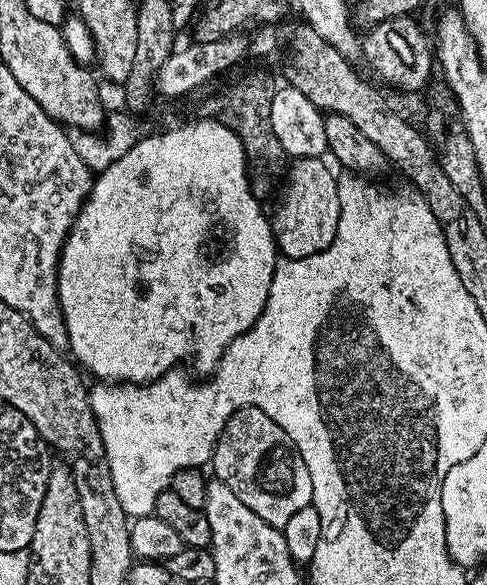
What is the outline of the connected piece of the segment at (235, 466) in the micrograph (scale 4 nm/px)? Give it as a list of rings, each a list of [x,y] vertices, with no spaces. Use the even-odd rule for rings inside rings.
[[[237,410],[228,418],[213,449],[214,479],[221,481],[224,489],[231,491],[242,507],[253,510],[257,518],[265,518],[265,522],[273,527],[283,529],[297,510],[311,504],[313,482],[309,482],[309,470],[301,454],[295,449],[289,434],[285,434],[285,430],[281,430],[281,426],[277,426],[277,422],[273,422],[263,410]]]

